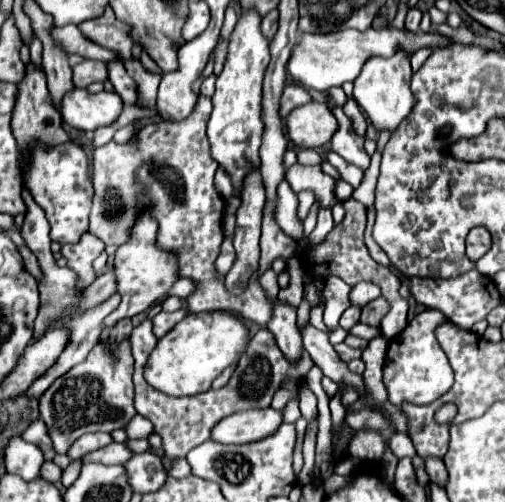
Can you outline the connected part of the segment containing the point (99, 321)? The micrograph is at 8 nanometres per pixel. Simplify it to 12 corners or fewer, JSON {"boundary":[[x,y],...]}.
{"boundary":[[119,294],[69,322],[71,342],[25,398],[39,398],[97,344]]}

